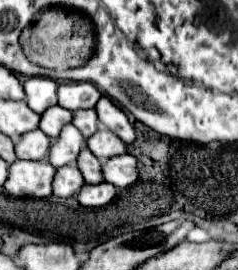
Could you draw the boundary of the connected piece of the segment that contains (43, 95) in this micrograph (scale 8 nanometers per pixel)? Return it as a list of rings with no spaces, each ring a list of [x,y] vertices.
[[[31,77],[25,81],[25,101],[35,113],[45,113],[57,105],[57,83],[45,77]]]

